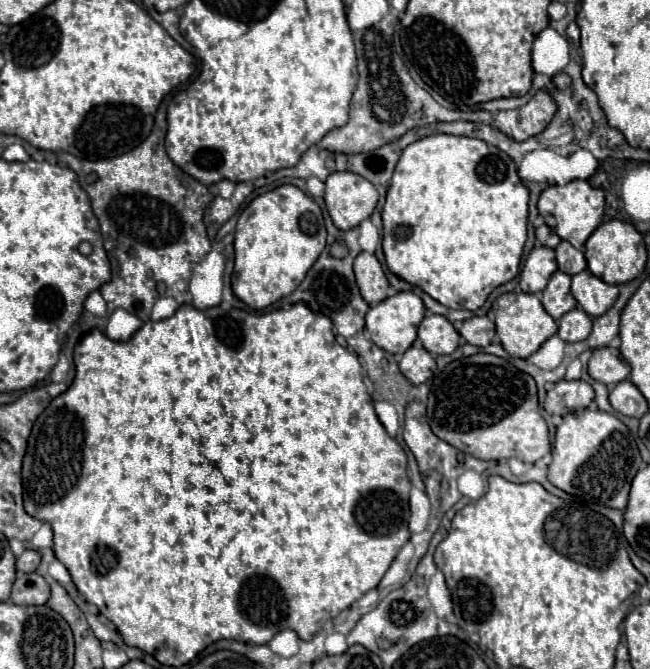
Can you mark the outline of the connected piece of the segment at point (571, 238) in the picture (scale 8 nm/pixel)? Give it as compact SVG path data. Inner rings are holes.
M575 179L567 185L551 185L547 187L537 203L539 215L549 223L549 227L565 241L569 241L573 247L583 249L587 237L599 227L603 219L603 209L605 209L605 197L603 189L591 187L583 179Z

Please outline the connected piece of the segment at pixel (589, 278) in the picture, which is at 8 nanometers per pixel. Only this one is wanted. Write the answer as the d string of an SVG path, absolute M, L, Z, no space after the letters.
M587 269L573 275L571 291L577 303L583 307L583 311L589 313L591 317L603 315L617 299L617 287L607 285Z

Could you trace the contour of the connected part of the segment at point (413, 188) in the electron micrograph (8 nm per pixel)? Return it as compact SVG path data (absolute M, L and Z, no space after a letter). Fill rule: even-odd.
M429 135L407 145L395 167L383 207L385 263L399 279L421 287L427 295L451 309L479 309L487 295L519 273L527 239L529 191L521 183L513 159L501 149L455 135Z

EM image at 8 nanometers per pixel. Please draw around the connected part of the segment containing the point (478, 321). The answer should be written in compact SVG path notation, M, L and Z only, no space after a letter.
M471 317L459 327L461 337L477 347L487 347L495 335L495 323L489 317Z

